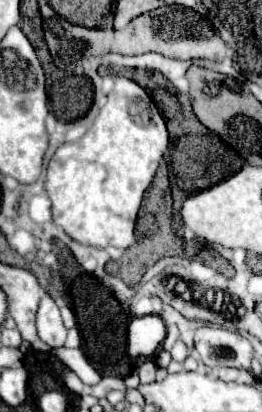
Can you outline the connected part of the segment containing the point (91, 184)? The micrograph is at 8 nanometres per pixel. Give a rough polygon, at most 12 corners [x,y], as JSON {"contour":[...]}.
{"contour":[[119,77],[95,123],[18,206],[53,203],[79,243],[127,249],[168,151],[165,119]]}

